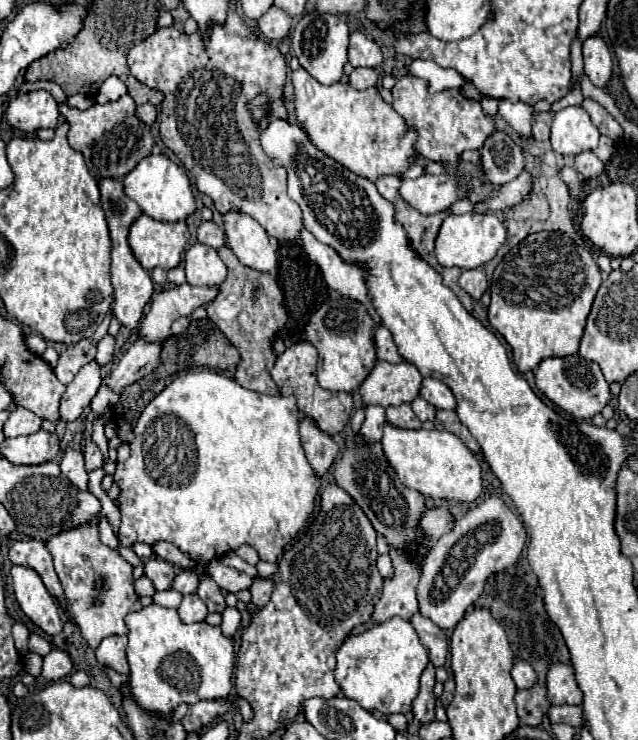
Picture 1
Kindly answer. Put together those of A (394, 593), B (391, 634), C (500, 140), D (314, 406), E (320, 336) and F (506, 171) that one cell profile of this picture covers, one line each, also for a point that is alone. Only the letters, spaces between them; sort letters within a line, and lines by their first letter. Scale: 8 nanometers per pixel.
A
B
C F
D
E

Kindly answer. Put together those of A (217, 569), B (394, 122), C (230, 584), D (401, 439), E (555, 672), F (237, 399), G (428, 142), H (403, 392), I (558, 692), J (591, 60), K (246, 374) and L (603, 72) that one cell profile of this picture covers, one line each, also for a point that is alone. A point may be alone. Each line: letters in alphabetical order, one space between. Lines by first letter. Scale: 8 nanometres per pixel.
A C
B
D
E I
F
G
H
J L
K

